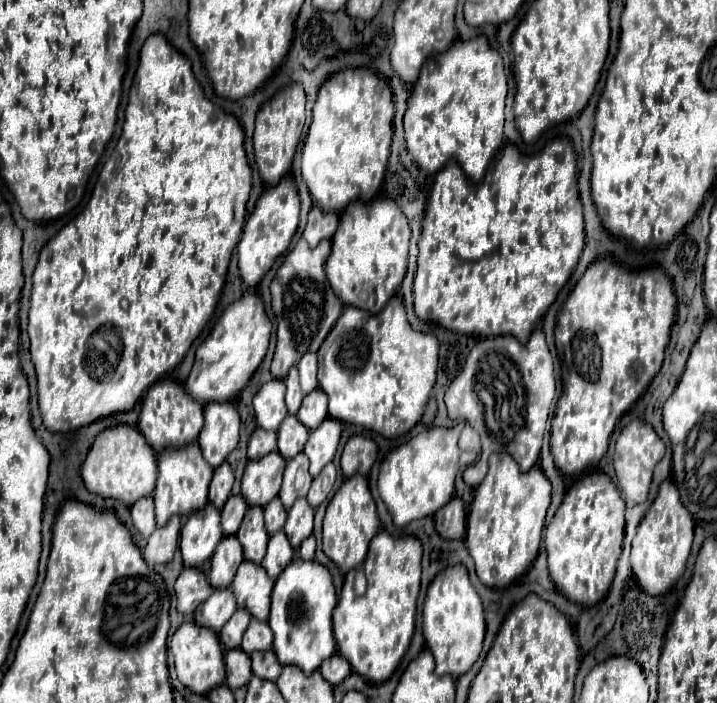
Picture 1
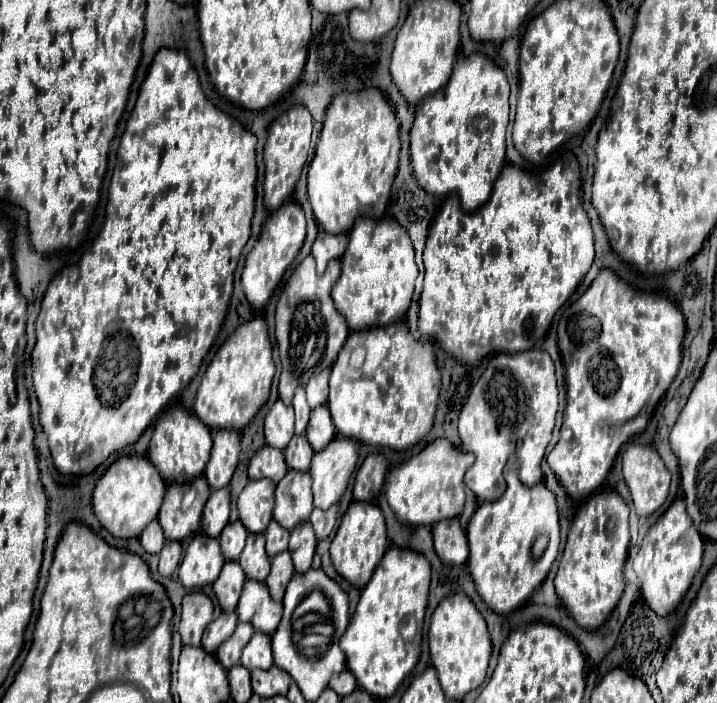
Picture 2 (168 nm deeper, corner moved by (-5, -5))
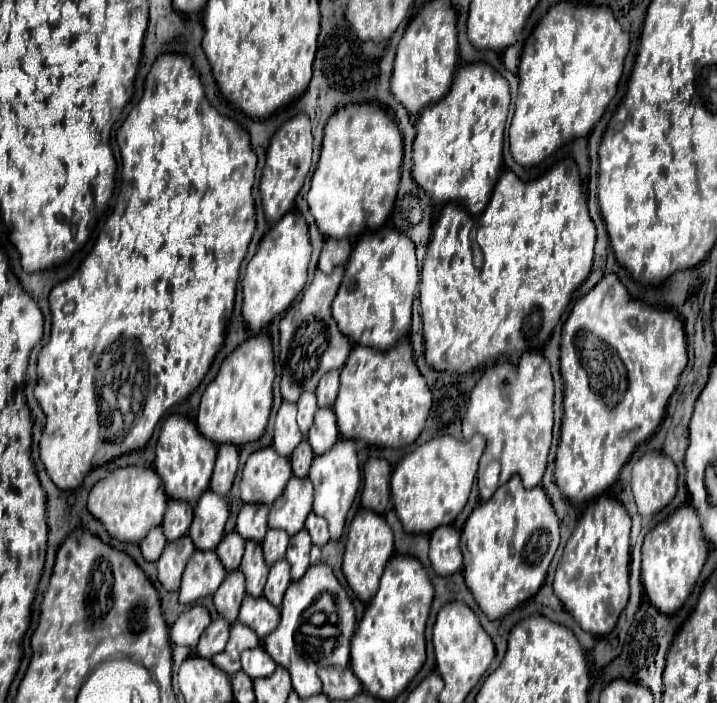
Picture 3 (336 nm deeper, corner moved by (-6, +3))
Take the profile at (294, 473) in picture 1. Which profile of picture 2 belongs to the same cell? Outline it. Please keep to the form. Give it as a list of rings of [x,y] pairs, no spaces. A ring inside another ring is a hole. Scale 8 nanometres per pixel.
[[[293,469],[287,471],[287,475],[277,483],[275,499],[273,519],[277,519],[285,529],[291,529],[299,521],[307,521],[313,509],[311,473]]]

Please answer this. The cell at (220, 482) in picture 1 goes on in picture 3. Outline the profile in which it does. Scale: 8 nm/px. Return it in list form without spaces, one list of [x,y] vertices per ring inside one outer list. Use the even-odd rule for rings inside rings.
[[[208,489],[196,503],[194,521],[188,531],[196,549],[200,551],[216,549],[224,535],[226,521],[228,521],[226,499],[216,495],[212,489]]]

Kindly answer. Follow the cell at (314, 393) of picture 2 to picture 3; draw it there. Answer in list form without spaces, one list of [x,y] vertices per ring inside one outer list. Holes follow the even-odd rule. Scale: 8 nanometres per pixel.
[[[330,371],[330,375],[324,375],[316,389],[318,407],[332,407],[338,395],[338,387],[340,387],[340,371]]]

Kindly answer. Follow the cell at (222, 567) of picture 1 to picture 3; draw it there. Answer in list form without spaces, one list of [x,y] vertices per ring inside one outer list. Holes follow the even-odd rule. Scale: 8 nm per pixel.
[[[232,571],[226,575],[222,587],[218,587],[218,591],[214,593],[214,607],[230,625],[234,625],[238,621],[238,611],[244,597],[246,597],[244,575],[242,571]]]

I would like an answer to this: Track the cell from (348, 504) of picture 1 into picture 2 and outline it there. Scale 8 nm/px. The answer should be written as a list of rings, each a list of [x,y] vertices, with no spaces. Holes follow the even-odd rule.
[[[351,501],[329,549],[335,571],[355,587],[363,587],[367,579],[373,575],[373,567],[377,567],[387,547],[389,547],[389,539],[387,539],[387,529],[381,509],[367,501]]]

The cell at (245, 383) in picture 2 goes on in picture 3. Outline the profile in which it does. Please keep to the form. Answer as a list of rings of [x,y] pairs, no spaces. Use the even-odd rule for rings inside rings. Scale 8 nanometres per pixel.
[[[260,333],[248,337],[224,359],[216,379],[206,387],[196,417],[198,431],[216,445],[234,443],[236,447],[242,447],[260,439],[266,431],[272,409],[274,377],[274,353],[268,335]]]

